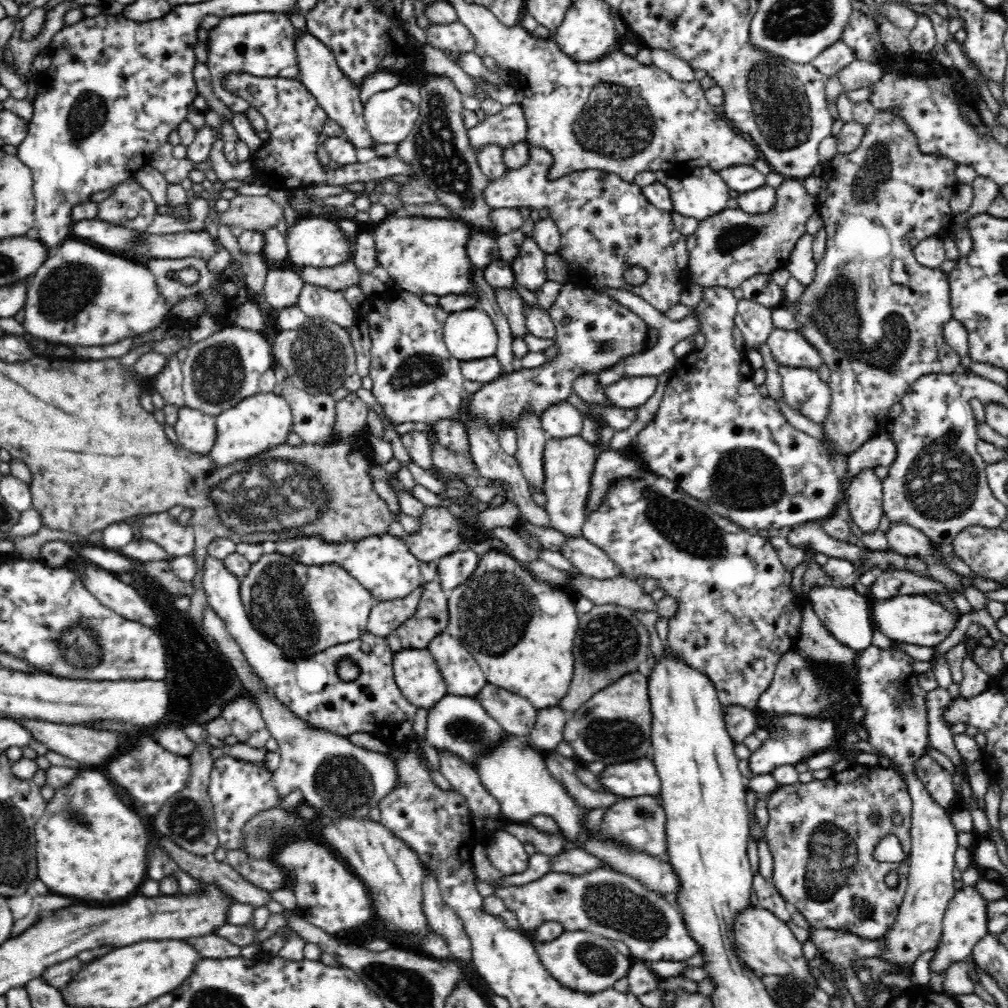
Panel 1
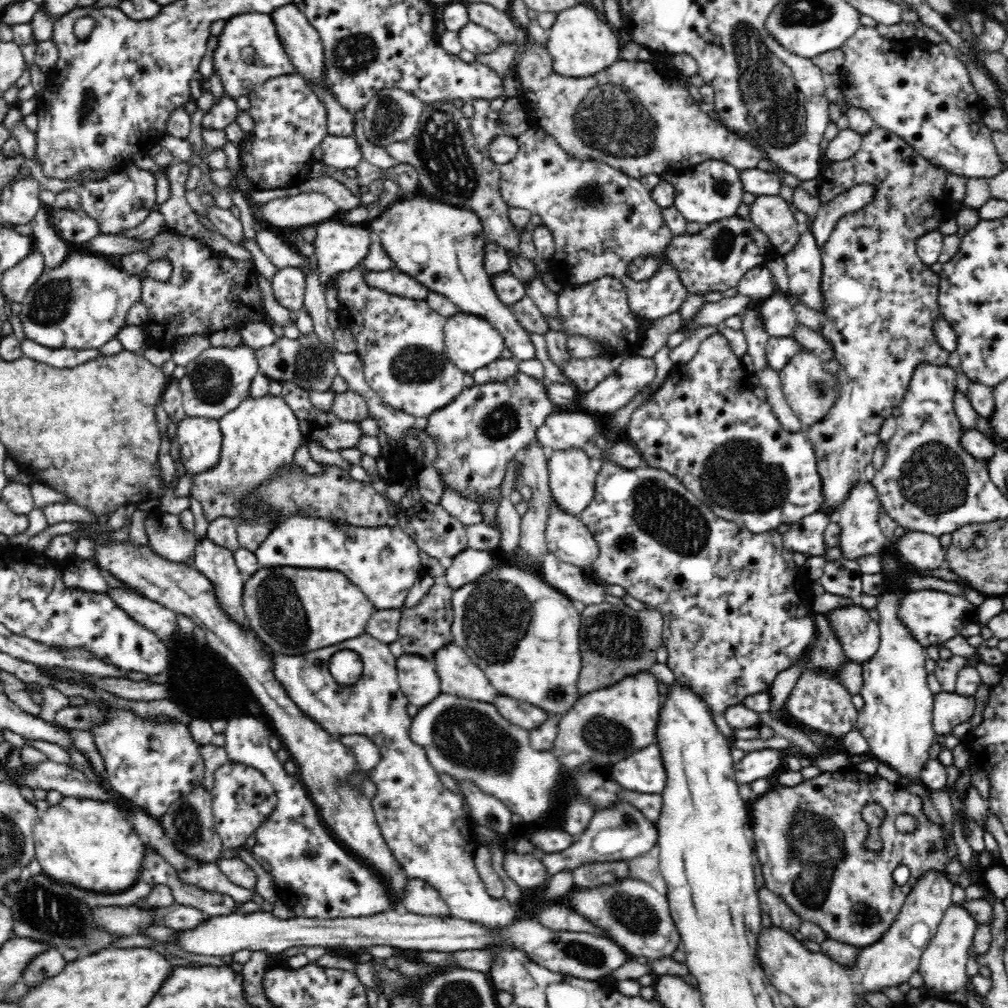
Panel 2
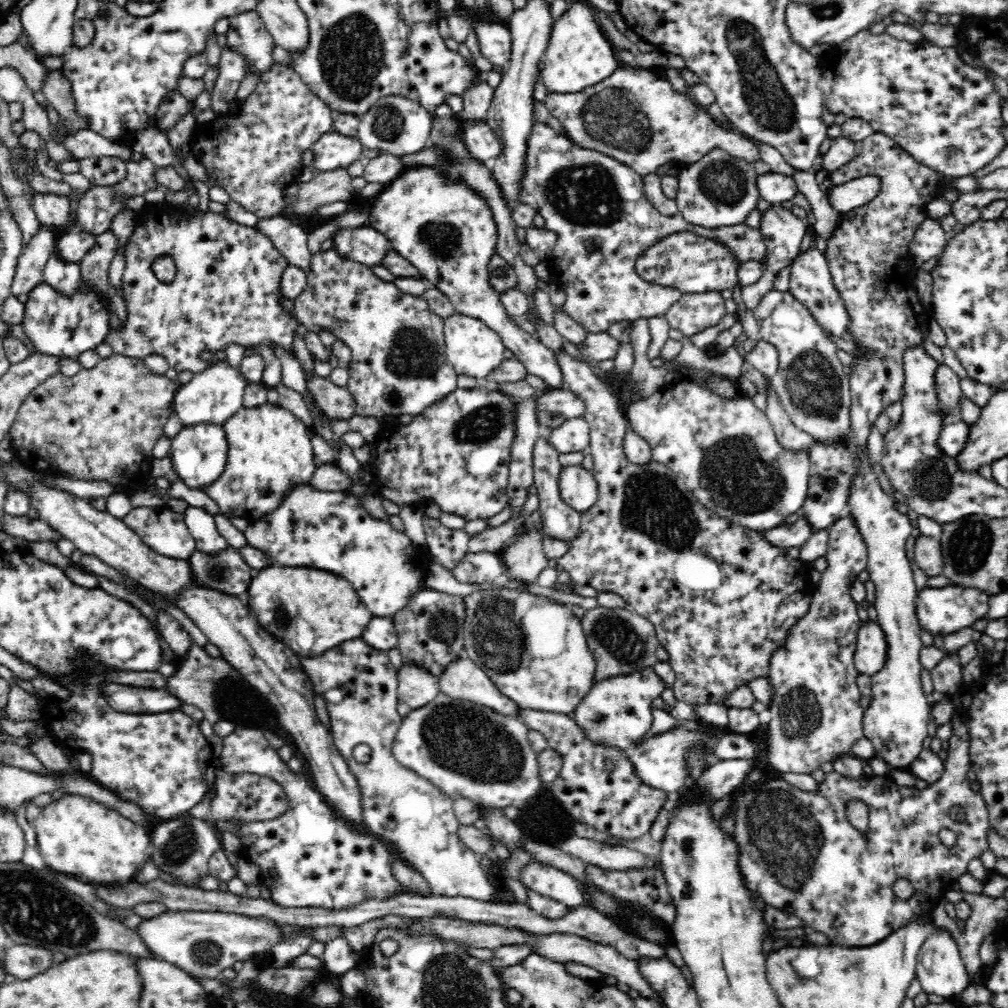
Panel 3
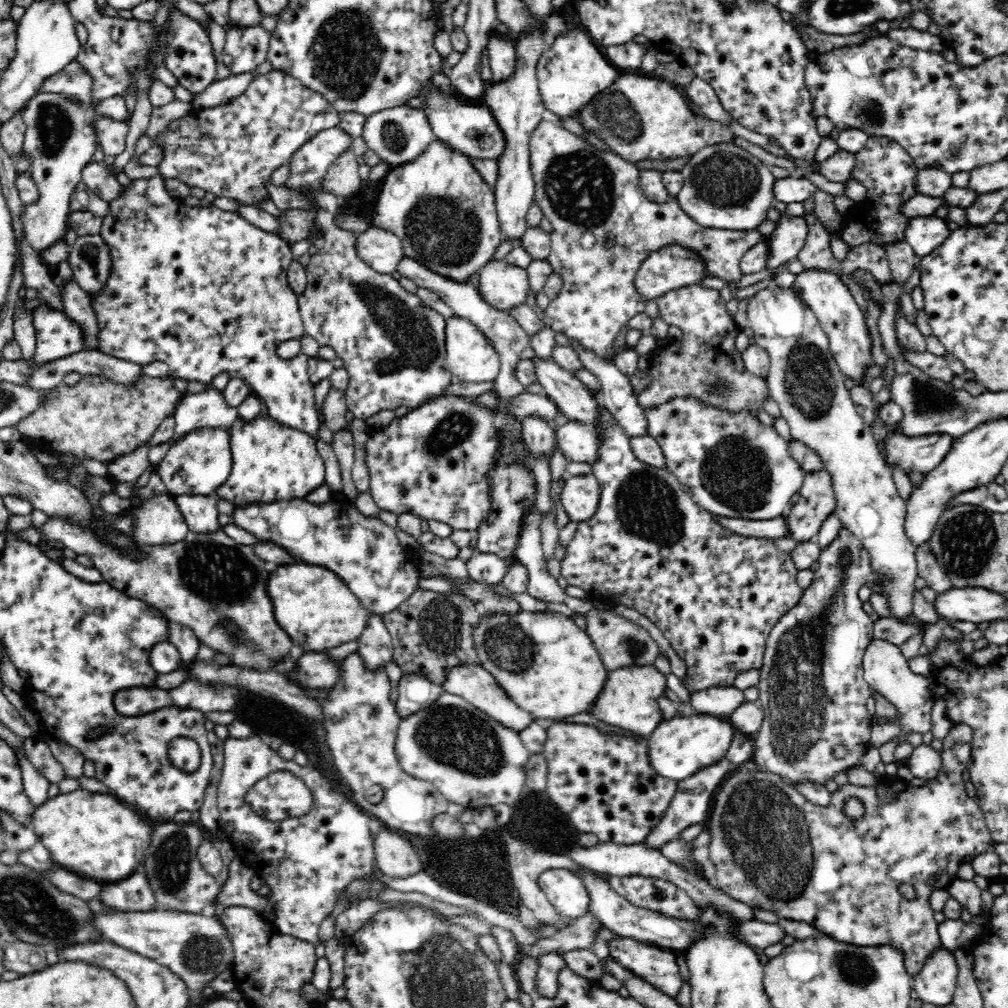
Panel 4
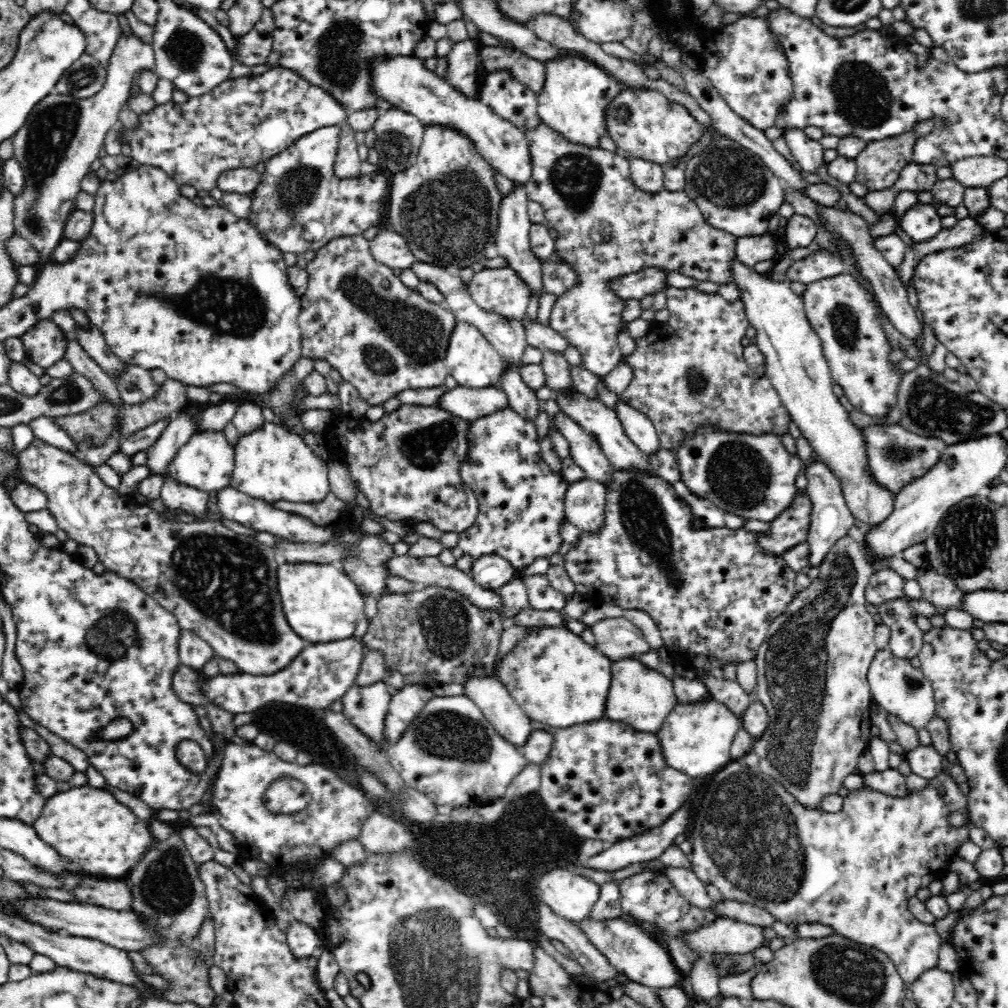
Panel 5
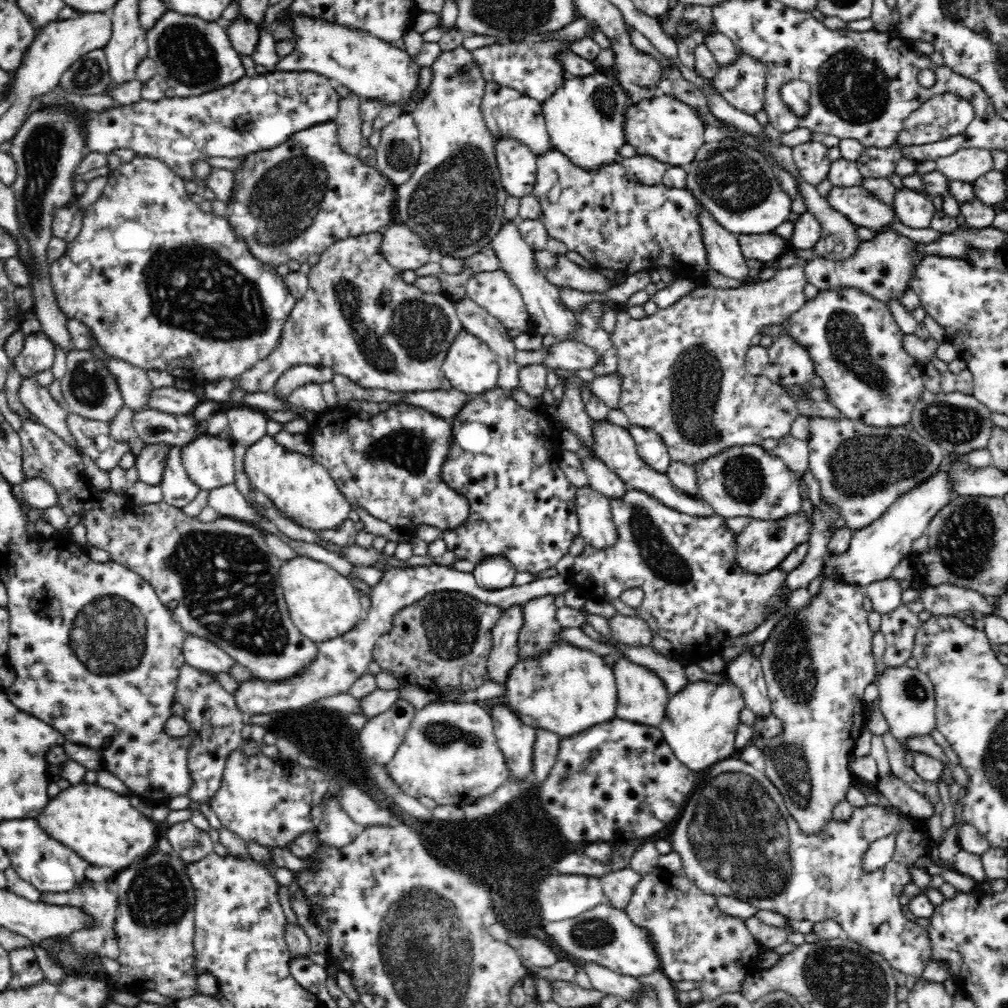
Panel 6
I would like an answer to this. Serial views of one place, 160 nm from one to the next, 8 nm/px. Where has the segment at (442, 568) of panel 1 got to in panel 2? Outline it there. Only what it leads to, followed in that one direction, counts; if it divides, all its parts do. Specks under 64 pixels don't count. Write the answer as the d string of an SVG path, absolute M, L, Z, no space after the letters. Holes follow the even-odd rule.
M466 548L452 558L451 566L445 570L447 585L453 589L478 580L490 572L497 560L497 553Z

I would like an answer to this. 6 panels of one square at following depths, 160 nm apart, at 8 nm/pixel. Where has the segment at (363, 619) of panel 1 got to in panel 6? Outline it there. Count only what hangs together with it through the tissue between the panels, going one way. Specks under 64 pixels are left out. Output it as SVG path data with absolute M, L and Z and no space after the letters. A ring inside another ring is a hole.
M296 556L283 563L279 579L294 626L315 643L342 636L365 617L359 592L344 575L324 562Z

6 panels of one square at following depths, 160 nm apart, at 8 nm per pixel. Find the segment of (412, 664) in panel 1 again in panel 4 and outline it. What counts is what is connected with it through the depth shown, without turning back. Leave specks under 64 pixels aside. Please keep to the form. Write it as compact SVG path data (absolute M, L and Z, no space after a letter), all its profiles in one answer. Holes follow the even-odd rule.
M410 672L398 682L396 710L402 718L431 705L444 692L443 686L433 684L426 676Z

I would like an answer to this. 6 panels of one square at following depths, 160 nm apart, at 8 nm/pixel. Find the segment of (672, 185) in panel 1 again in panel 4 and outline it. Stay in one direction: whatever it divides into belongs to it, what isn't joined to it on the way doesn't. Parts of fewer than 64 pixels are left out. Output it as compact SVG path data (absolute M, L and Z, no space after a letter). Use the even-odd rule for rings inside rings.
M735 143L713 144L688 158L680 170L682 188L675 197L679 208L704 228L754 230L766 220L766 211L775 204L770 167Z

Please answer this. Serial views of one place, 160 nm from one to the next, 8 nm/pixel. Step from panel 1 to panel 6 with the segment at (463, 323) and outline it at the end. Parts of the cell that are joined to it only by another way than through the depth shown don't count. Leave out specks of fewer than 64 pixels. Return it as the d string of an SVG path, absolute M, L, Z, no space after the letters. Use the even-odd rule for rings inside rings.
M463 328L450 345L441 367L452 386L466 394L479 395L497 387L499 362L494 351L486 342Z

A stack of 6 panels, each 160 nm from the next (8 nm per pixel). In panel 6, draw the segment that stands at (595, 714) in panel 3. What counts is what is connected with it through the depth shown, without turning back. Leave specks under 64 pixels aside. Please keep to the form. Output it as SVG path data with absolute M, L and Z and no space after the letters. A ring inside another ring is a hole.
M626 658L615 660L612 664L617 685L615 717L658 727L664 720L670 694L660 676L653 670L636 664Z

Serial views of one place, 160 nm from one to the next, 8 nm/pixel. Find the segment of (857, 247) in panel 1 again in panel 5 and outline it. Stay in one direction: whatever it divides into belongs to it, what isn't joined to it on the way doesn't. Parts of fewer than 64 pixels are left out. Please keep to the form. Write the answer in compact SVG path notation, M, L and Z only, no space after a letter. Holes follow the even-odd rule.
M923 131L918 133L908 133L905 135L900 135L897 137L890 137L882 140L868 141L867 145L864 147L864 150L856 156L855 161L857 164L857 173L855 176L855 181L863 184L870 191L881 191L884 189L891 189L898 180L900 172L902 169L913 160L913 146L916 136L919 136ZM806 492L798 494L793 504L770 523L770 534L760 535L760 547L770 555L782 555L790 548L807 542L812 505Z

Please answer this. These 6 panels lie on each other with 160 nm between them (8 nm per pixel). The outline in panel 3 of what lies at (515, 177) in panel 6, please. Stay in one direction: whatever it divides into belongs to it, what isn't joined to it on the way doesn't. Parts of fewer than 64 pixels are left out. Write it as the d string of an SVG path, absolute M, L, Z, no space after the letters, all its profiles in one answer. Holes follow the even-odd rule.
M462 122L462 125L464 125L463 141L465 147L474 158L484 161L500 156L502 152L501 140L488 123L468 124Z

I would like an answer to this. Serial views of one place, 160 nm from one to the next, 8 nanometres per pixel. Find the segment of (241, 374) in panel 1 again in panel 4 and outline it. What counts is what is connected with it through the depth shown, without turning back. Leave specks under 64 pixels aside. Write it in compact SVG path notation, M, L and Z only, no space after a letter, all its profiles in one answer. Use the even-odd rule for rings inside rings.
M212 384L201 392L185 391L174 412L176 439L202 428L220 428L229 431L239 420L238 410L226 403L223 389Z

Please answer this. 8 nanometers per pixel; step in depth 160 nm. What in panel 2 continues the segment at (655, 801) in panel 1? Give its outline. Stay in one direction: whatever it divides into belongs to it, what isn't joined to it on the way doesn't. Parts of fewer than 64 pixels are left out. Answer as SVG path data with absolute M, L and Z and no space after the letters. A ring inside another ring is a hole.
M628 801L614 802L612 806L596 810L588 828L583 830L566 850L557 853L542 853L539 856L548 876L562 870L574 870L584 862L624 861L646 854L657 847L657 826Z

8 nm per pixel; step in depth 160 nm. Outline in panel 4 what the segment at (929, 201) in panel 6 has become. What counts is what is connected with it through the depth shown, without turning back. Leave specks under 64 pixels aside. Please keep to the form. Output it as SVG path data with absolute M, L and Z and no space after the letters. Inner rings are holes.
M935 214L927 217L914 217L909 220L905 230L905 240L912 247L916 258L921 260L938 248L951 231L944 218Z

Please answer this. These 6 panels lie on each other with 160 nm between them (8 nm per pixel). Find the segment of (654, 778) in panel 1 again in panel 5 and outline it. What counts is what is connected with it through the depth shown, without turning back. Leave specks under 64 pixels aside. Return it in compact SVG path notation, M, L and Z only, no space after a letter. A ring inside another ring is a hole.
M715 699L692 704L679 703L664 719L655 735L660 739L662 755L670 767L691 777L715 773L730 760L730 748L740 728L738 717Z

